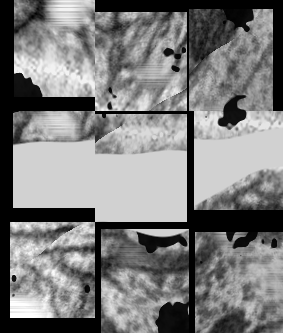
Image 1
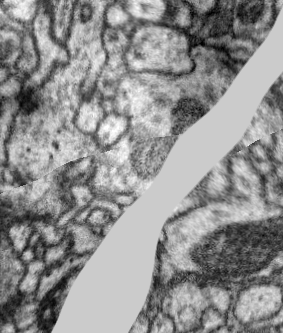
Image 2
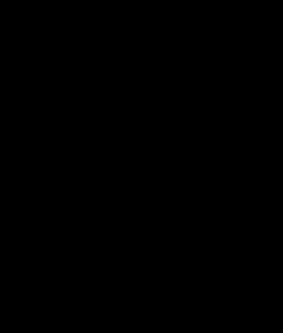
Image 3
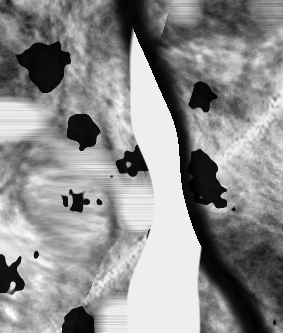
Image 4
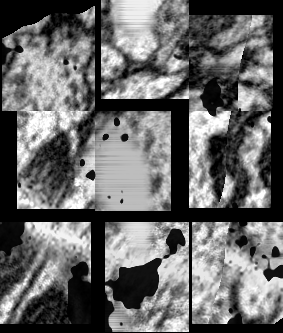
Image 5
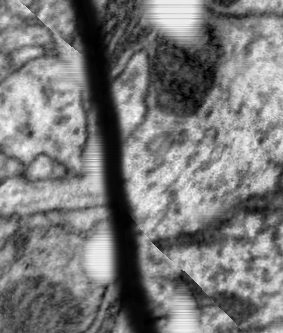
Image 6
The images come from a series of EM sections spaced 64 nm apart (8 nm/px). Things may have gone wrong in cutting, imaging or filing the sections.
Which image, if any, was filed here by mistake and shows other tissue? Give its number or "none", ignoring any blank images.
2

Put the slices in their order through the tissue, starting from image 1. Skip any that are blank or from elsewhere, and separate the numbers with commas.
1, 6, 4, 5

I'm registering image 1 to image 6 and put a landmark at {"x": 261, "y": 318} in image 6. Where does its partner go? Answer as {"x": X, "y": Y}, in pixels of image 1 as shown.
{"x": 267, "y": 329}

